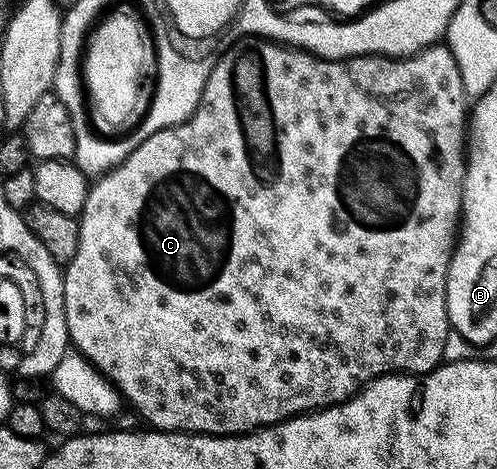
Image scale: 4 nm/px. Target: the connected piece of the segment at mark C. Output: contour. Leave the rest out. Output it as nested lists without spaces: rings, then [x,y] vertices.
[[[245,36],[236,40],[220,56],[213,66],[203,87],[199,105],[189,119],[171,128],[157,130],[145,142],[133,150],[117,167],[110,168],[88,187],[83,213],[79,217],[79,241],[73,262],[65,265],[63,285],[65,286],[65,322],[69,326],[71,348],[93,364],[104,378],[119,391],[120,397],[127,400],[139,411],[144,425],[161,432],[185,432],[204,436],[241,436],[249,432],[279,424],[293,416],[301,416],[321,408],[332,408],[334,404],[344,404],[372,380],[388,374],[422,374],[431,372],[444,363],[442,344],[446,334],[452,329],[447,318],[447,298],[445,289],[451,265],[451,254],[455,251],[457,233],[461,227],[463,210],[463,177],[467,174],[465,163],[465,129],[469,124],[469,99],[462,85],[461,70],[456,53],[446,48],[446,43],[436,42],[414,56],[396,58],[394,56],[349,56],[345,60],[328,60],[314,56],[311,52],[265,40],[261,36]]]

